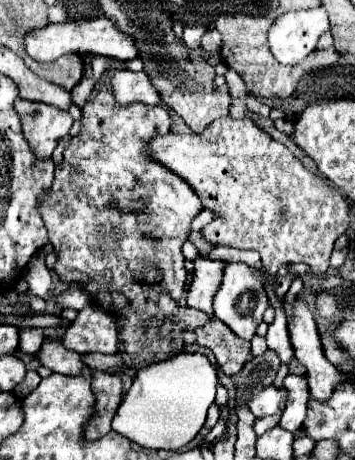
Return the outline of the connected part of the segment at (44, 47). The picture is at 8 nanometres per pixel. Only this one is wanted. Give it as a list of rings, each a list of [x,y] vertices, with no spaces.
[[[96,17],[96,19],[80,19],[80,21],[64,21],[64,23],[48,23],[46,27],[34,29],[34,31],[26,31],[26,39],[24,39],[24,47],[26,53],[34,59],[34,61],[42,61],[42,63],[50,63],[56,61],[62,55],[68,53],[92,53],[92,55],[106,55],[106,57],[116,57],[122,61],[134,59],[138,57],[138,49],[134,45],[134,41],[126,35],[122,35],[116,27],[114,21],[108,17]]]

